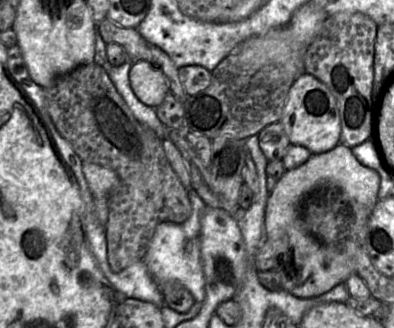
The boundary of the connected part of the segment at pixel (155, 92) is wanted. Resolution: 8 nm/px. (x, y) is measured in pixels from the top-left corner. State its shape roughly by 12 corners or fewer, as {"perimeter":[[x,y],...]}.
{"perimeter":[[147,60],[134,62],[136,97],[156,108],[169,92],[166,76]]}

